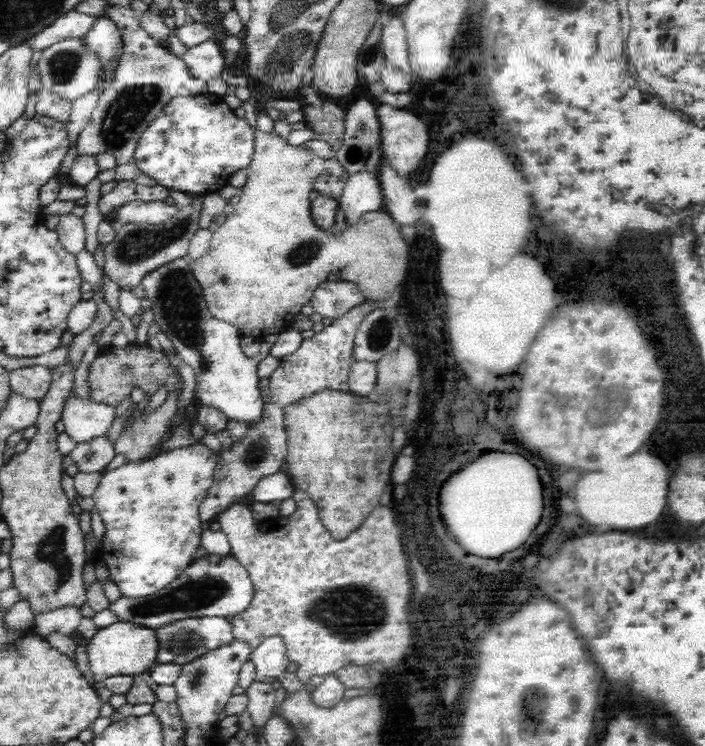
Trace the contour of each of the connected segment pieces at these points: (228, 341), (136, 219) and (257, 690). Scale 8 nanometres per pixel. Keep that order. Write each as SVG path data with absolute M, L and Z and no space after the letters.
M186 256L150 270L142 277L140 285L144 292L142 300L144 304L149 305L152 311L153 322L166 334L183 362L194 368L197 382L194 395L198 397L198 402L202 404L202 407L215 406L230 420L239 420L247 425L257 423L262 416L262 396L258 391L256 364L260 362L260 358L269 354L270 346L278 340L279 333L276 332L276 334L269 334L265 337L265 342L261 342L261 351L258 356L246 357L240 350L240 334L238 334L237 328L233 324L212 316L208 303L205 301L202 287L194 276L192 263Z
M128 200L116 210L116 220L122 224L159 225L172 218L180 209L178 205L163 200Z
M252 681L245 691L248 702L246 704L256 729L264 728L271 718L272 706L274 706L275 685Z

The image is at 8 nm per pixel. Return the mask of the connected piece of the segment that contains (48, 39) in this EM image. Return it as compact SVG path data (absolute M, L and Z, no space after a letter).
M68 12L32 38L32 49L42 51L67 37L83 38L90 32L90 27L94 25L95 20L96 18L91 15Z

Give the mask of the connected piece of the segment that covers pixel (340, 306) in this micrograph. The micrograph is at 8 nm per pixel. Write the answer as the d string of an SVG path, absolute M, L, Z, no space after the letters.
M341 277L335 281L328 279L320 282L308 303L313 307L313 311L322 317L340 318L346 314L352 306L364 300L365 296L357 284L342 280Z

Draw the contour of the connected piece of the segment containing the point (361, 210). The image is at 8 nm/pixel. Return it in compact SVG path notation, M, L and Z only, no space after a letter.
M357 172L343 183L343 192L338 201L339 208L344 213L344 228L354 226L365 212L380 210L383 198L377 173Z

